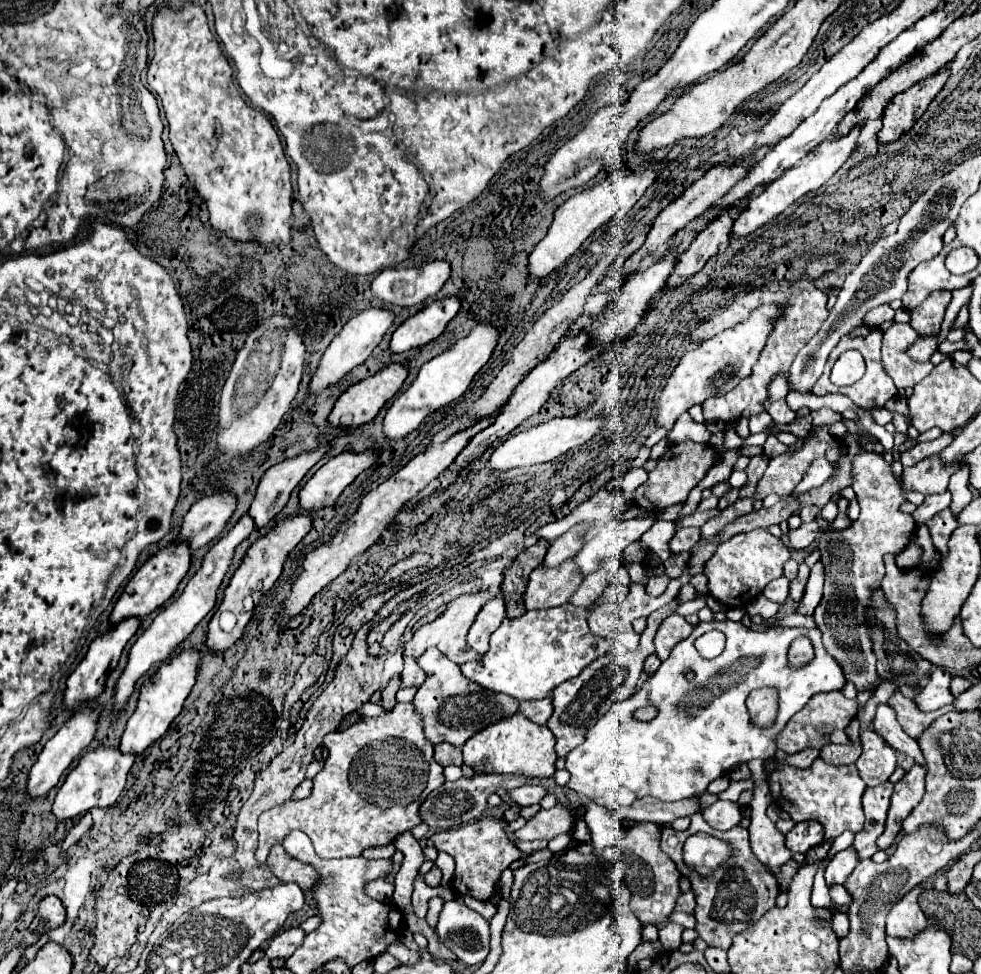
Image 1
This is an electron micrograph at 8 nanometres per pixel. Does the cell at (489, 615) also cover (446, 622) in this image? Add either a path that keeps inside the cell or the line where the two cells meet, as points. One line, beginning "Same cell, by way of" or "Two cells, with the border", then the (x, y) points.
Two cells, with the border (483, 655), (476, 652), (468, 644), (467, 635), (482, 606), (492, 598)

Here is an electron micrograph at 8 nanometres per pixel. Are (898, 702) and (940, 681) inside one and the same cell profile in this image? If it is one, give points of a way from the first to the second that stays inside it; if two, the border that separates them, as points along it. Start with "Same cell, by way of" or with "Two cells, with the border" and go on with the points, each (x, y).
Two cells, with the border (913, 700), (918, 710), (924, 712), (933, 712), (955, 701)

